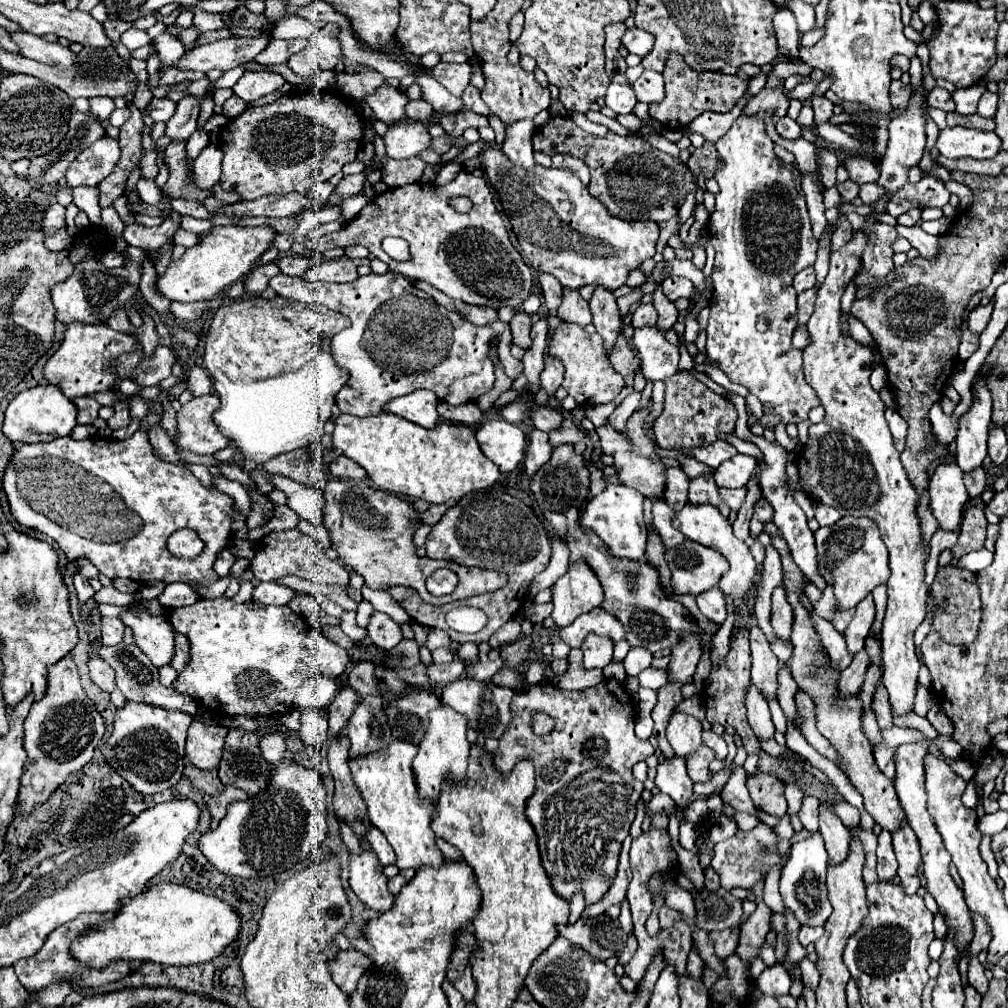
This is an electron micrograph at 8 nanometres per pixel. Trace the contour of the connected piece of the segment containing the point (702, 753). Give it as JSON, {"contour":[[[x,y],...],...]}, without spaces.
{"contour":[[[702,745],[694,755],[690,755],[686,759],[686,765],[688,765],[688,775],[692,777],[692,781],[696,781],[696,783],[710,781],[712,771],[708,767],[710,767],[712,761],[714,761],[714,753],[706,745]]]}

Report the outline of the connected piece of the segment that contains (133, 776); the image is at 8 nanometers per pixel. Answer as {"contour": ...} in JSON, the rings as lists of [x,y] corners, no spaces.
{"contour":[[[128,701],[124,709],[116,713],[114,731],[102,745],[106,761],[142,795],[156,795],[172,789],[182,779],[184,769],[184,741],[188,725],[194,715],[182,711],[168,711],[162,707]]]}

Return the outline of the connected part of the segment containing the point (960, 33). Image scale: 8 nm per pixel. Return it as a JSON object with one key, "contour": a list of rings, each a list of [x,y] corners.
{"contour":[[[940,1],[936,5],[936,13],[940,29],[934,39],[926,43],[930,49],[930,71],[934,79],[942,77],[958,89],[968,87],[984,77],[996,63],[996,9],[982,9],[972,1]]]}

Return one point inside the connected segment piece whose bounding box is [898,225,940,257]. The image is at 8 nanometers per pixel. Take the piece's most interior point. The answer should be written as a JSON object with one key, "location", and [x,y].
{"location":[925,243]}

